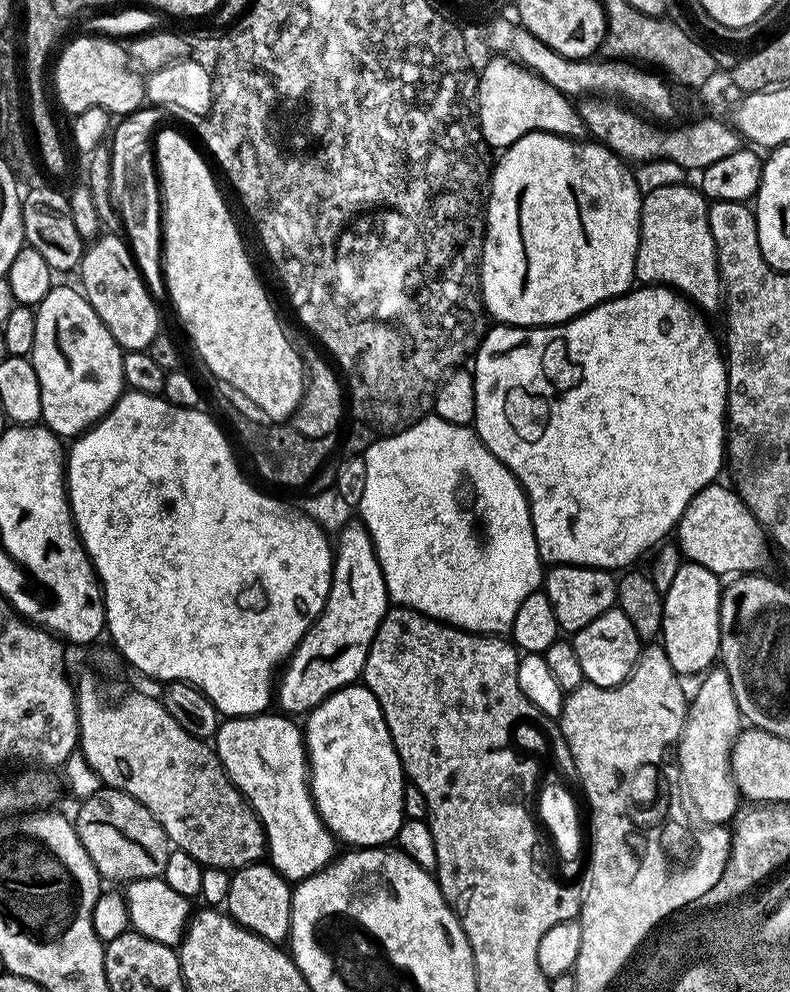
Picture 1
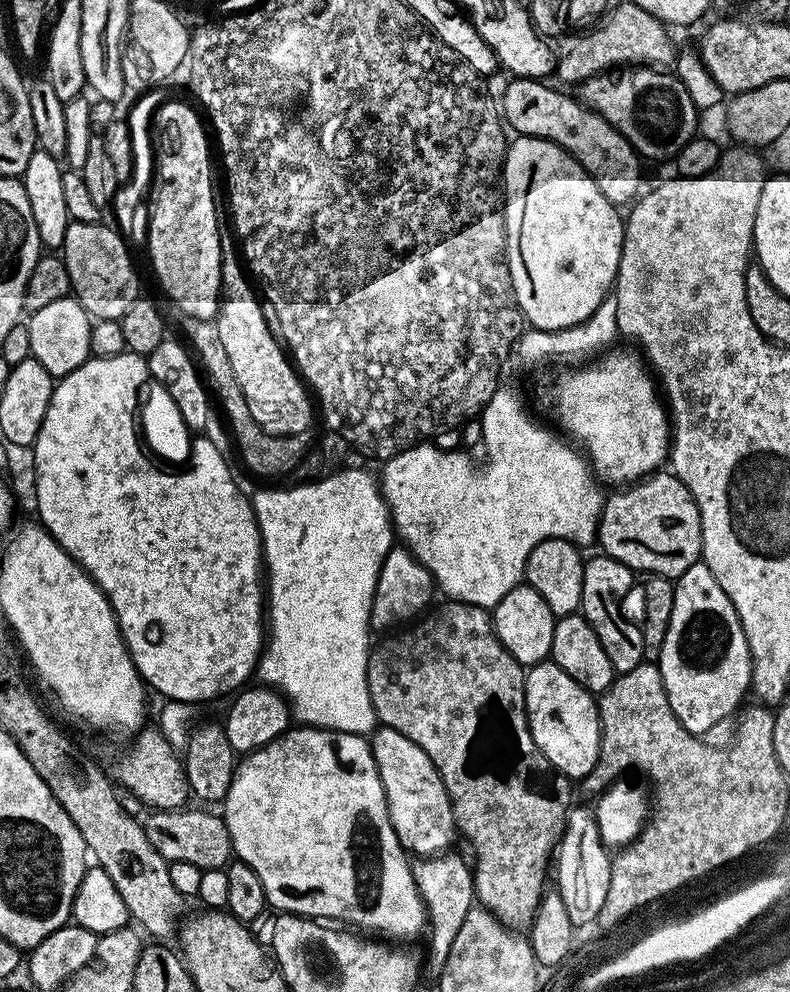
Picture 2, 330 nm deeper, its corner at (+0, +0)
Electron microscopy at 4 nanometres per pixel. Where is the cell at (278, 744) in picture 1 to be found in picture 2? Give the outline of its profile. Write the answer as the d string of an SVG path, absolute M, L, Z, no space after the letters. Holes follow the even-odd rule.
M292 726L287 732L283 732L278 738L274 738L268 744L263 744L261 748L256 749L255 752L249 752L237 763L236 771L232 773L232 781L230 782L230 790L226 794L226 798L222 801L222 817L225 822L226 830L229 831L229 836L232 839L232 850L235 859L241 864L250 866L257 874L262 882L262 886L266 890L266 898L271 907L276 907L275 910L280 914L291 914L293 916L307 916L315 918L321 922L344 922L340 920L349 920L357 929L365 928L368 932L377 932L380 936L389 936L392 940L408 940L411 936L416 936L420 931L423 933L426 928L426 913L424 910L424 903L418 894L418 890L414 886L414 878L412 877L412 866L410 863L409 853L404 851L403 846L400 845L398 834L394 830L394 826L390 822L390 814L388 813L388 803L386 802L386 794L382 786L382 778L378 774L378 766L374 762L374 754L372 753L372 745L359 732L335 732L329 728L310 728L307 726Z

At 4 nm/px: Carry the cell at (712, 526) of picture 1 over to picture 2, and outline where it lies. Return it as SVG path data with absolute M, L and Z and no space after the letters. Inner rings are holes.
M657 470L644 477L621 487L604 501L600 509L600 530L598 544L603 555L614 558L631 568L636 574L655 574L669 578L678 578L690 566L698 563L702 556L702 518L698 514L698 506L686 490L686 486L678 477L668 470Z

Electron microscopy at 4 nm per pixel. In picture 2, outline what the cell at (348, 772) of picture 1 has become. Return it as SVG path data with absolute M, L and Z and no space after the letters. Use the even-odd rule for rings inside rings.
M377 727L371 733L370 743L378 774L388 803L390 822L400 839L400 845L409 854L435 856L453 847L452 832L457 831L456 819L446 786L430 758L410 738L393 728Z

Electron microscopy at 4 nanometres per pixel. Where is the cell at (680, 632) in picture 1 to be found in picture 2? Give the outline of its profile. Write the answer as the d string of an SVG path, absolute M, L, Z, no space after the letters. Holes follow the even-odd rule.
M703 562L690 566L690 570L686 570L678 577L675 586L674 614L670 614L670 626L662 642L658 667L668 701L678 722L682 722L686 731L703 737L704 732L710 731L715 724L722 723L743 702L744 695L749 695L752 687L750 646L746 642L742 622L738 622L738 614L730 598L722 594L722 586L718 586L714 574L710 574L710 570Z

